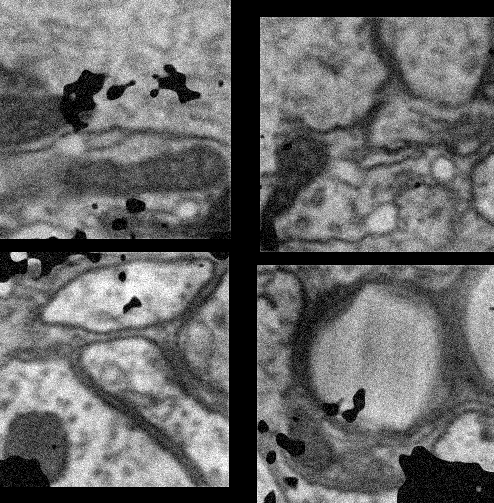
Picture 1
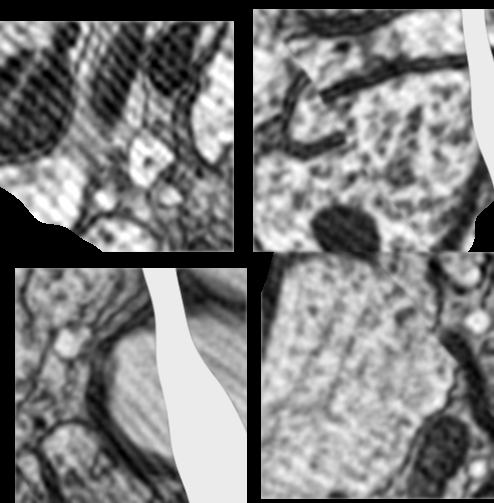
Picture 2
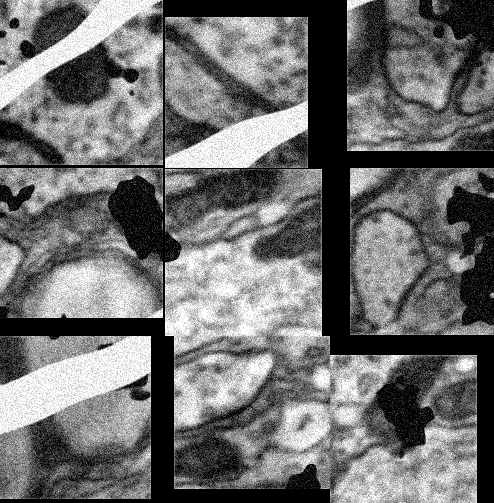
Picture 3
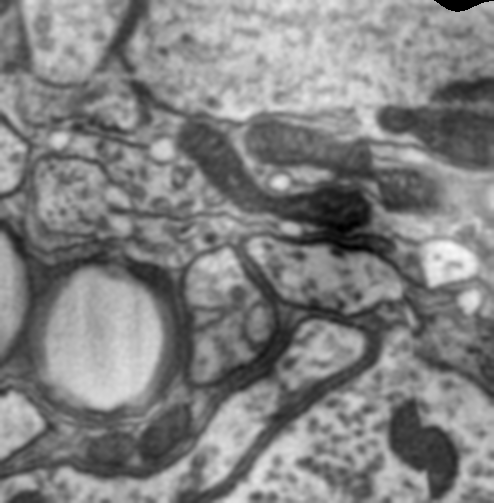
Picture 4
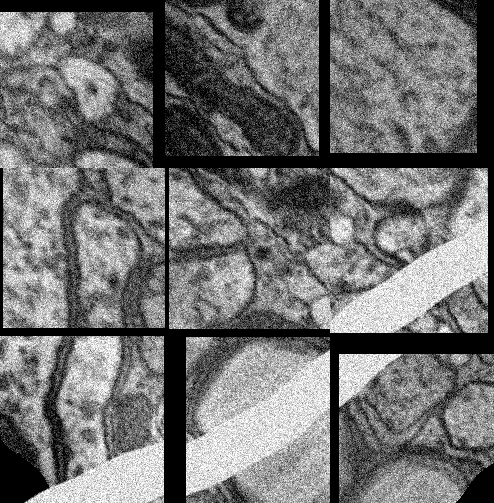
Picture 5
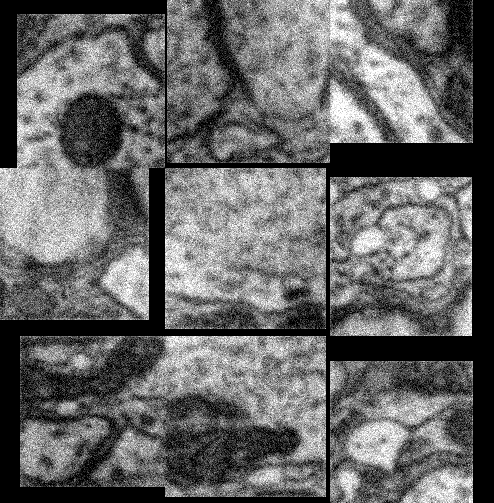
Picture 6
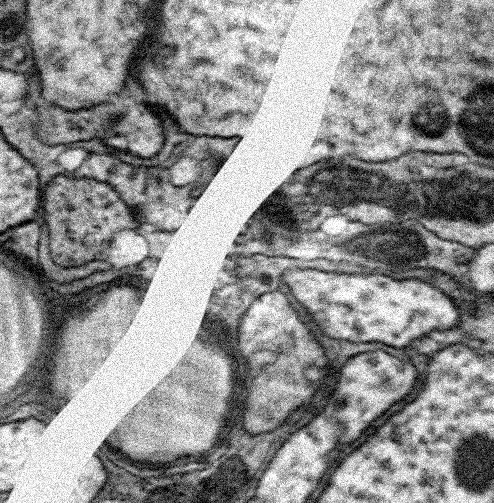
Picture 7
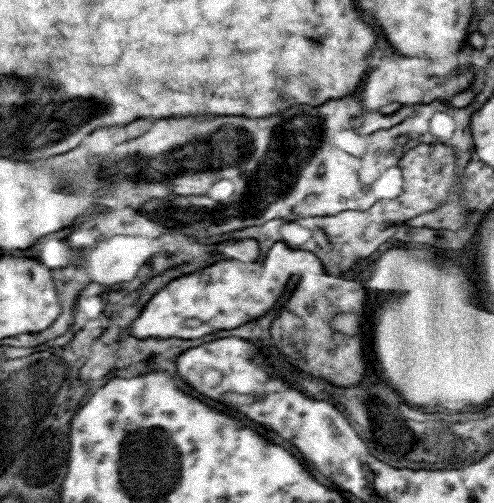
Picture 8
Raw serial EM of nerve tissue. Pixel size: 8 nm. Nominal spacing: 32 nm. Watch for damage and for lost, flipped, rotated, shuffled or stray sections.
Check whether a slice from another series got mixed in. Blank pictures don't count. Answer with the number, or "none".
none

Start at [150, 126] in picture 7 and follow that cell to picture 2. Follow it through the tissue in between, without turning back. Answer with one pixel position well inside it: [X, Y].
[456, 257]

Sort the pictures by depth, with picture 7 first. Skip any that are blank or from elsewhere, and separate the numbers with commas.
7, 5, 2, 4, 6, 3, 1, 8

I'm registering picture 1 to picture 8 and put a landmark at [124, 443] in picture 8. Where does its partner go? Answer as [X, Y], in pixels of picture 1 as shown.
[16, 426]

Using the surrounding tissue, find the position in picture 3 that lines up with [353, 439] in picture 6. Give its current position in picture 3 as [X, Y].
[329, 422]

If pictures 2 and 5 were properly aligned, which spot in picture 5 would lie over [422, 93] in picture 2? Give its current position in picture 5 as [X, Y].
[38, 341]

